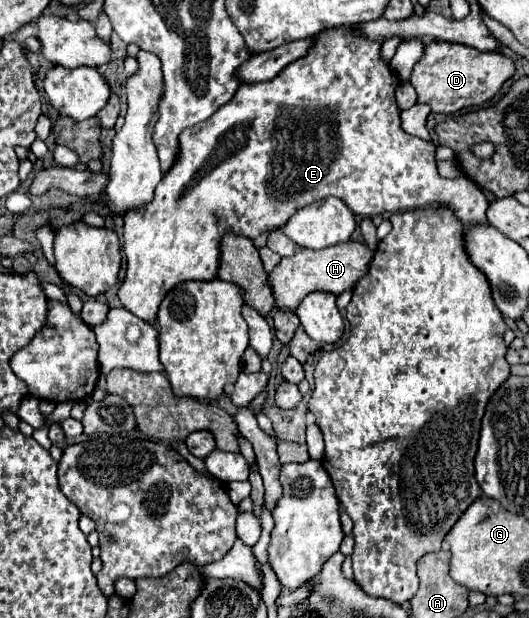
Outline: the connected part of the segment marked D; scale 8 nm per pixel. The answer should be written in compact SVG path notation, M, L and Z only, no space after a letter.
M432 41L424 45L424 53L410 73L410 83L418 93L418 103L430 105L434 113L450 115L464 107L474 107L490 101L512 75L512 59L498 51L478 51L460 43Z

